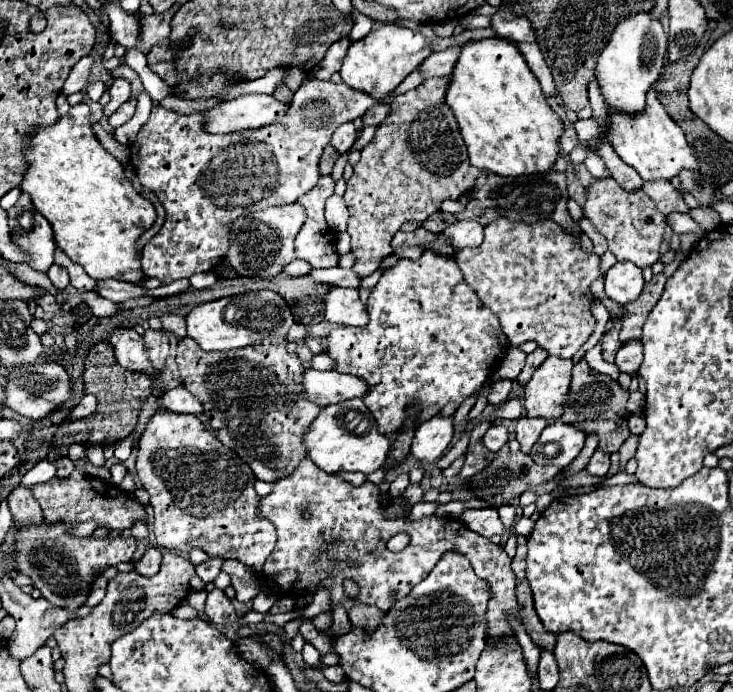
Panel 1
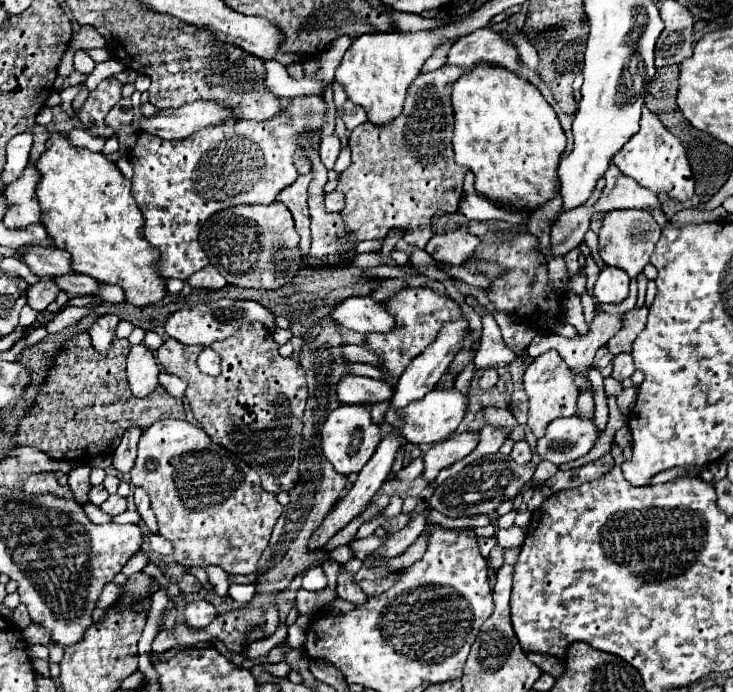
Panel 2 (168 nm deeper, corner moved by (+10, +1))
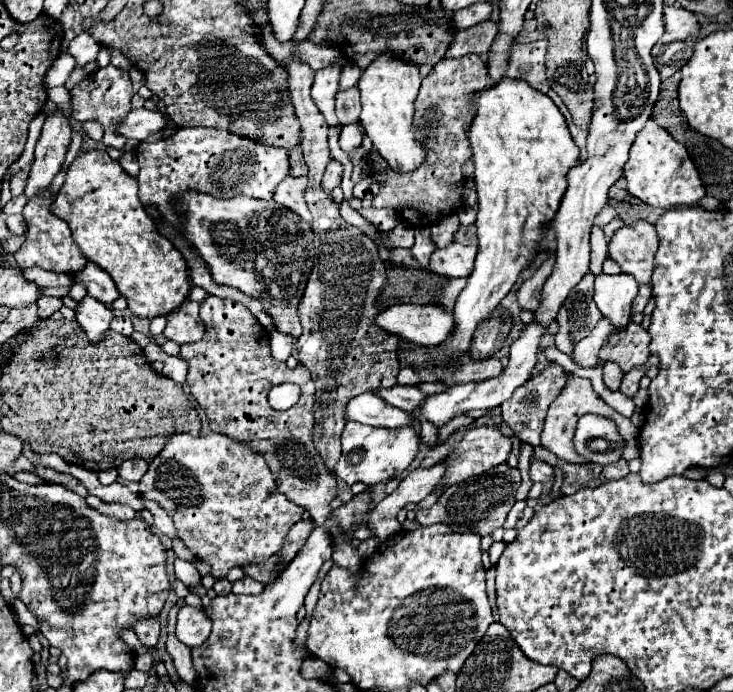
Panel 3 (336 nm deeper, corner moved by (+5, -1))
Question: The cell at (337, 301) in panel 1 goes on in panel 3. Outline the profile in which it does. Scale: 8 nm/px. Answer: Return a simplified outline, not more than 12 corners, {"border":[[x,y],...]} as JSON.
{"border":[[393,305],[375,325],[415,345],[435,347],[453,315],[435,305]]}

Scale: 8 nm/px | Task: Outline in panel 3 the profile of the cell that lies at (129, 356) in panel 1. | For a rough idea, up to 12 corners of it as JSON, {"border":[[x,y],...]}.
{"border":[[85,297],[75,311],[91,343],[101,343],[115,317]]}

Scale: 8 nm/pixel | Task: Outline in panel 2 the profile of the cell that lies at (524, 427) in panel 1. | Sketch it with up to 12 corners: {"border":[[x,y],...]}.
{"border":[[516,441],[510,453],[520,465],[532,459],[530,445],[526,441]]}

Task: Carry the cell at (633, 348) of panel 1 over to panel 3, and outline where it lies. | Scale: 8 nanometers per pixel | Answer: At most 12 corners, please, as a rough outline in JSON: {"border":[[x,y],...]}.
{"border":[[649,357],[645,365],[633,367],[623,375],[621,393],[633,397],[639,389],[641,377],[657,363]]}

